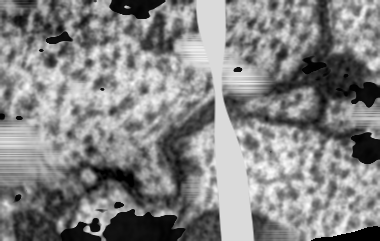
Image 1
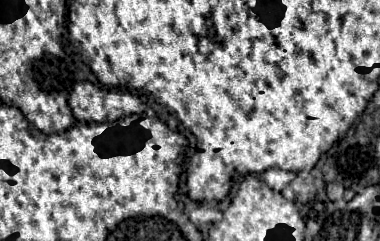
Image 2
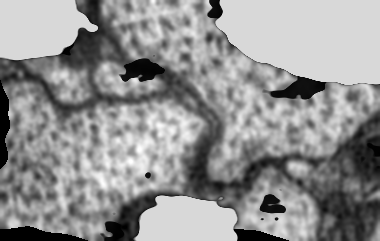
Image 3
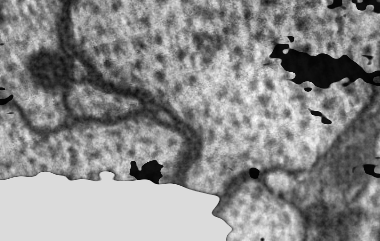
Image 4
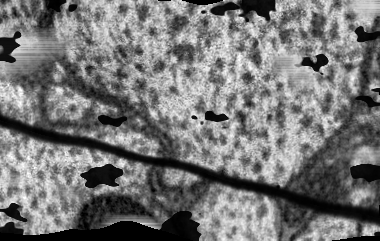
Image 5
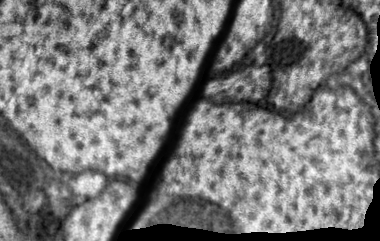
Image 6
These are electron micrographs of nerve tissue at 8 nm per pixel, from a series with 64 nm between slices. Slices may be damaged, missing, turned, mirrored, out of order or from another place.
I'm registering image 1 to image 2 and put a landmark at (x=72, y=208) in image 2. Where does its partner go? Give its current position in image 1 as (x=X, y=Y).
(x=317, y=208)

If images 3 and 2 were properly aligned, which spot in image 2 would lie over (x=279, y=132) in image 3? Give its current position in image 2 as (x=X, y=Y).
(x=257, y=145)

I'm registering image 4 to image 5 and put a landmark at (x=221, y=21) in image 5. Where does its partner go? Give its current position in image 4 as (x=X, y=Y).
(x=236, y=11)

